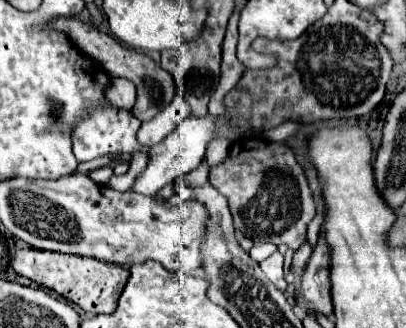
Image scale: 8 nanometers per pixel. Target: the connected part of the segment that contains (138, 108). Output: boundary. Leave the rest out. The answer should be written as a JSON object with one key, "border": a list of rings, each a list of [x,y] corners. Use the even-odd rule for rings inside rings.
{"border":[[[55,17],[55,19],[49,19],[45,23],[45,27],[65,33],[83,53],[87,53],[91,59],[97,59],[107,69],[107,73],[133,81],[137,87],[137,103],[133,107],[133,115],[139,121],[149,121],[151,117],[155,117],[161,109],[165,109],[173,101],[173,97],[177,93],[175,79],[171,79],[171,73],[163,71],[161,65],[157,65],[149,55],[121,45],[111,35],[107,35],[107,33],[99,31],[97,27],[93,27],[91,23],[85,23],[85,21],[75,19],[75,17]]]}

